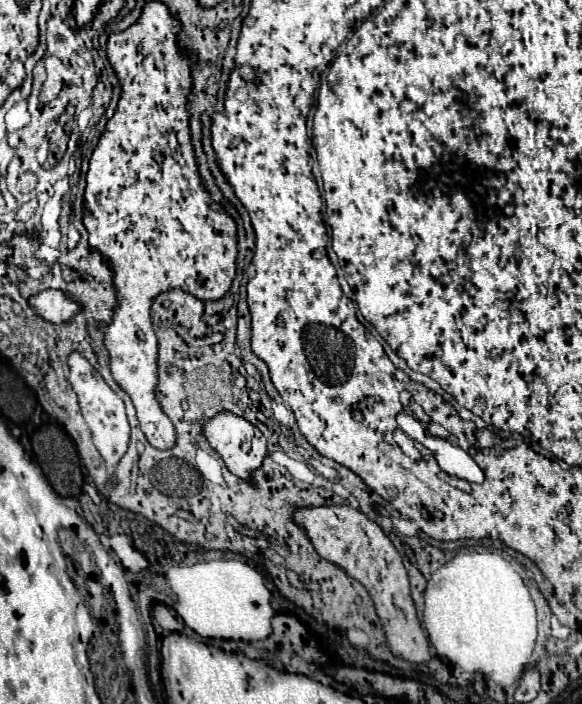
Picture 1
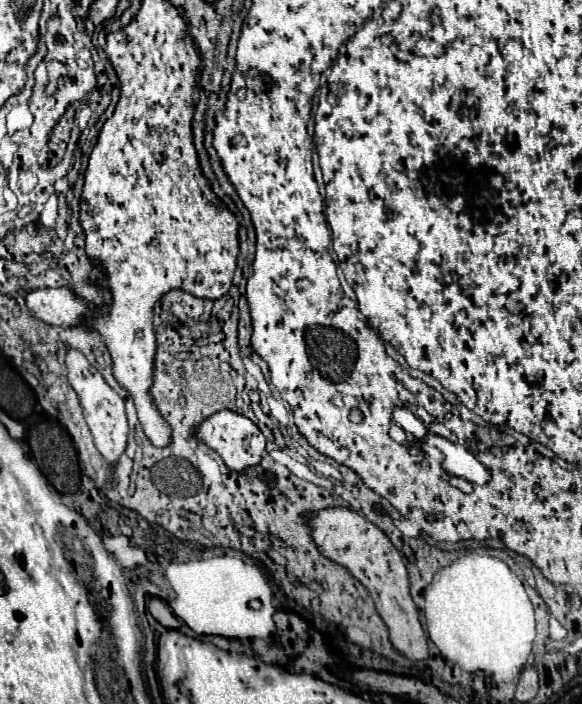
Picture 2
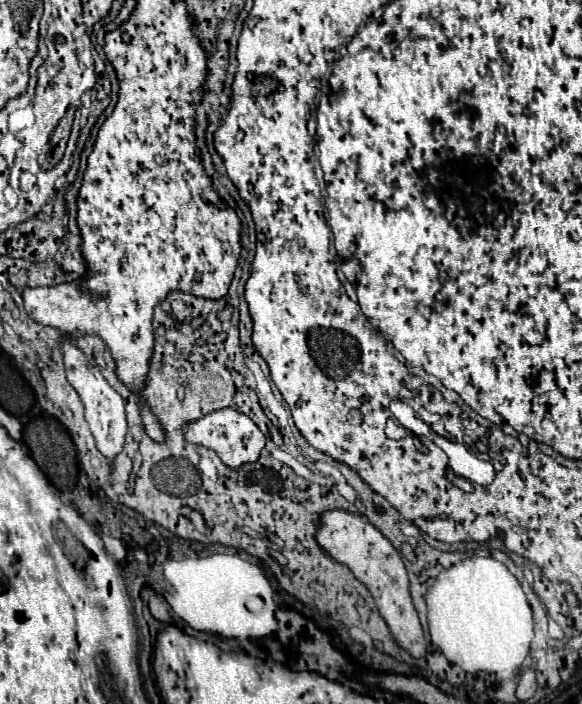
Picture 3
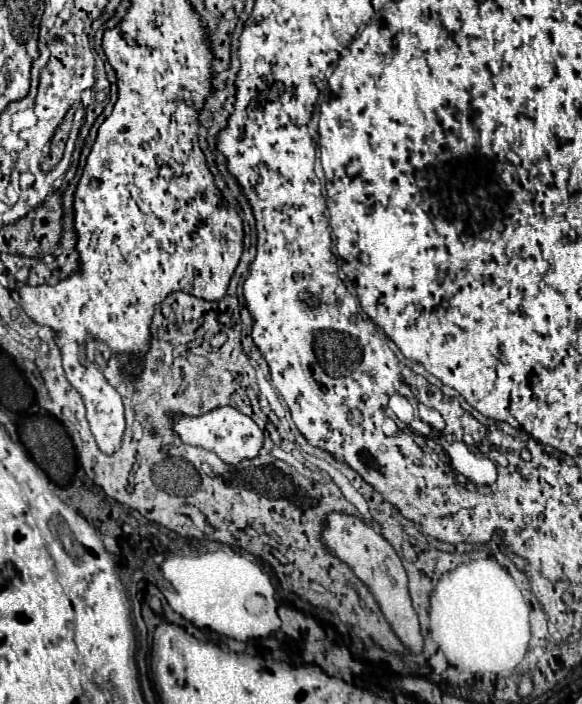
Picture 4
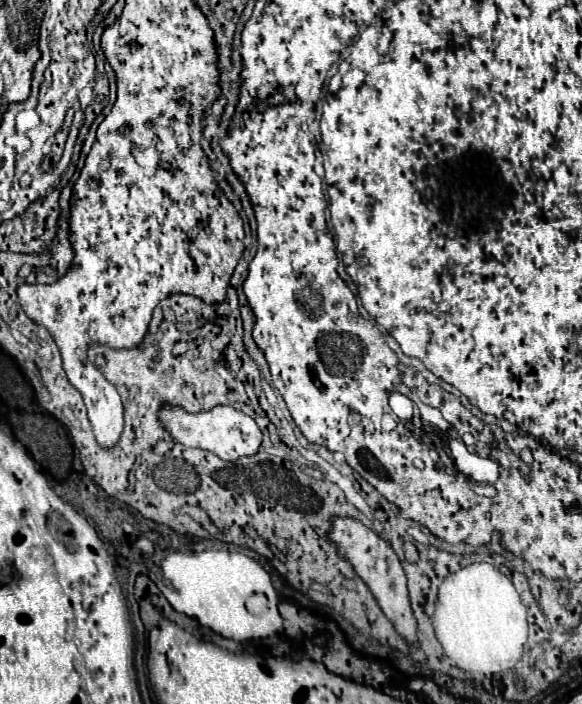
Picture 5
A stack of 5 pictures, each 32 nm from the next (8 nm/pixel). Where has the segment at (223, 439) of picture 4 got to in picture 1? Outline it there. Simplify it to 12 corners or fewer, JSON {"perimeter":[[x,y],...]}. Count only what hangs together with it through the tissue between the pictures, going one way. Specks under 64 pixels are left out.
{"perimeter":[[230,412],[204,436],[232,474],[252,482],[268,456],[266,436]]}

